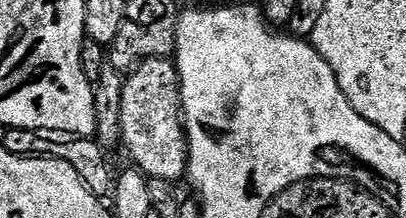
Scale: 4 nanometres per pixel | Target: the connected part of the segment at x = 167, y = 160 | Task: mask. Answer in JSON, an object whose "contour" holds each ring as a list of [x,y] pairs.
{"contour":[[[151,56],[147,60],[141,61],[140,64],[136,65],[124,77],[124,84],[122,86],[122,126],[120,134],[120,143],[125,144],[125,148],[129,151],[129,156],[132,163],[136,166],[144,176],[148,176],[150,180],[171,180],[174,182],[180,181],[186,175],[187,169],[189,167],[189,144],[185,140],[185,130],[183,127],[183,121],[181,118],[181,89],[177,82],[177,66],[172,59],[163,56]]]}

